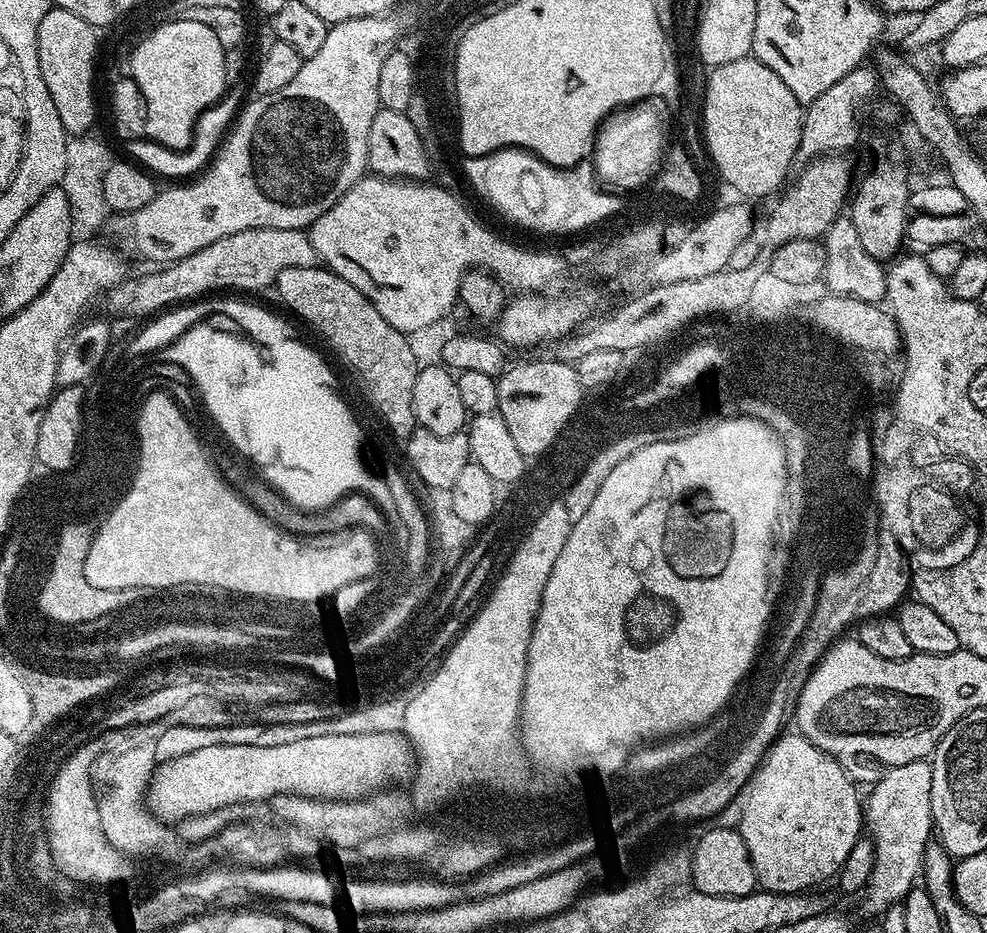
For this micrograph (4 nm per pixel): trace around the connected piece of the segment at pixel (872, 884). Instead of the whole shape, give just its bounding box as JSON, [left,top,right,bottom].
[862,760,934,914]

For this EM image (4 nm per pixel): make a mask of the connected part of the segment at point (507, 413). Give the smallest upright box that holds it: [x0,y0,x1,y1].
[497,358,582,454]

